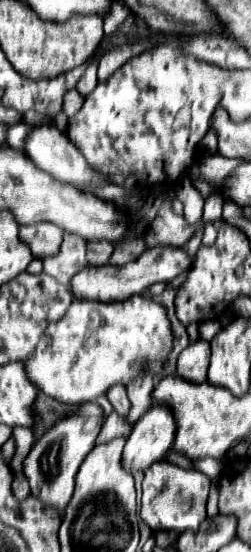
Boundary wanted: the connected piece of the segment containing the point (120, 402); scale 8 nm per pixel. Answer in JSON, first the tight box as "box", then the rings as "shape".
{"box":[106,384,128,416],"shape":[[[116,384],[106,392],[106,398],[110,400],[110,404],[114,406],[114,410],[120,416],[128,414],[128,398],[126,398],[126,386],[124,384]]]}

